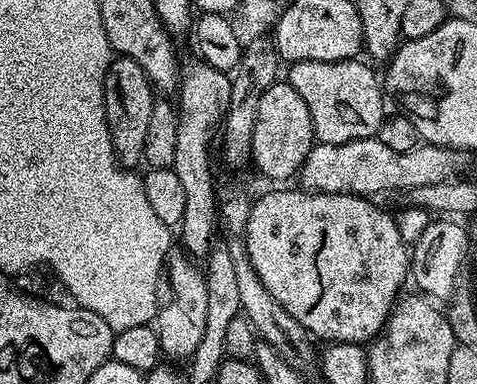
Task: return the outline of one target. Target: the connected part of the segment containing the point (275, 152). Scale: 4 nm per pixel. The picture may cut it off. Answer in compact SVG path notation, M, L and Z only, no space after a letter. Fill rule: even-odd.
M277 82L262 94L262 102L258 102L258 122L254 122L254 138L252 139L251 163L268 180L288 180L299 173L300 167L306 162L306 158L312 153L314 147L314 133L310 112L298 90L287 82Z

